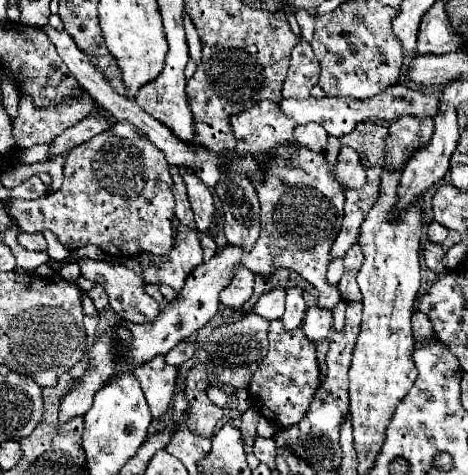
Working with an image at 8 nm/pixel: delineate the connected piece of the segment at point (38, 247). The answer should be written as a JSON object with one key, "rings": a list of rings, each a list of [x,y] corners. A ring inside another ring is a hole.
{"rings":[[[21,233],[19,235],[19,243],[27,249],[27,251],[45,251],[47,249],[47,241],[43,237],[43,233]]]}

